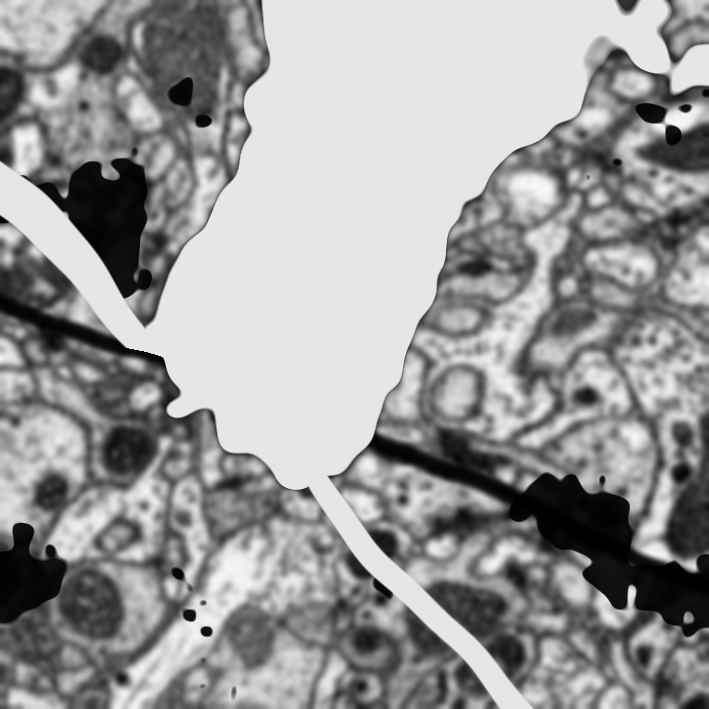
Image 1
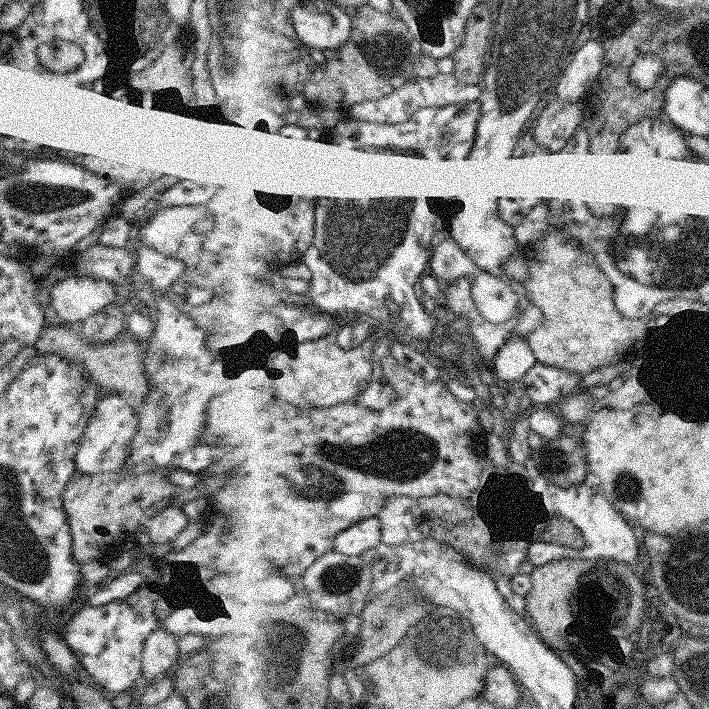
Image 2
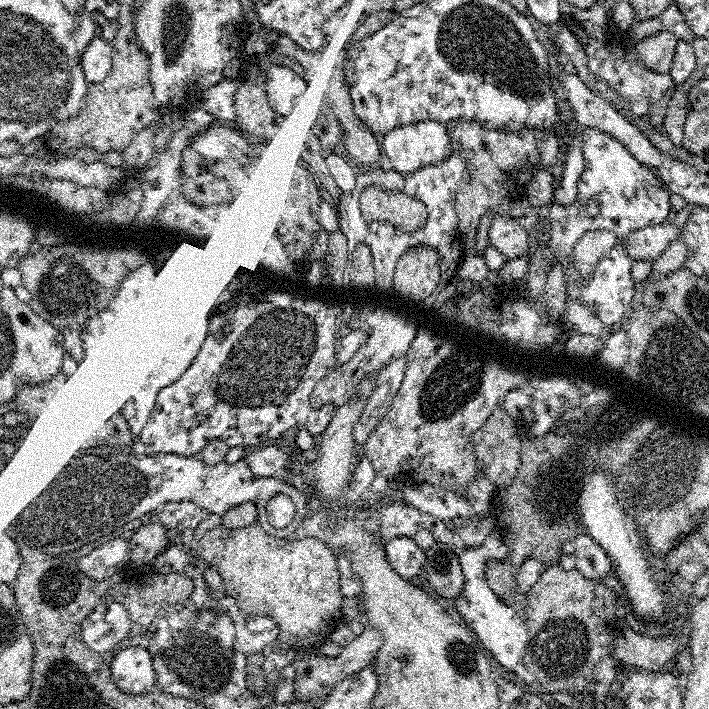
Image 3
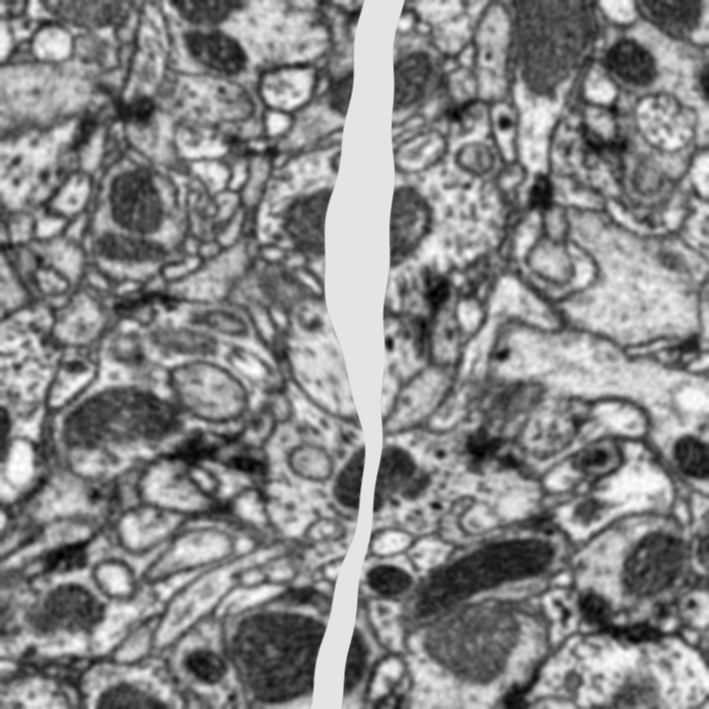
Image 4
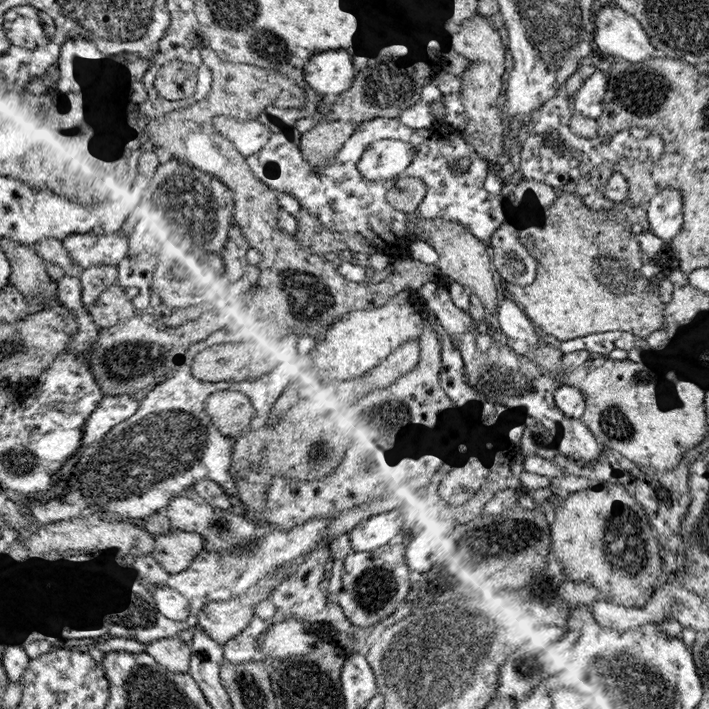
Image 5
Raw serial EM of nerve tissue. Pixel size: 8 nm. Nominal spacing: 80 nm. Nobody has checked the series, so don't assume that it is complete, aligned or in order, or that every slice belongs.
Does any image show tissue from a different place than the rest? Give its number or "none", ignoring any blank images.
none

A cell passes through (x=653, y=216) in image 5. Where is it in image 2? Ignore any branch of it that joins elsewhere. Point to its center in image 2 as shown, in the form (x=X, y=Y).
(x=688, y=103)

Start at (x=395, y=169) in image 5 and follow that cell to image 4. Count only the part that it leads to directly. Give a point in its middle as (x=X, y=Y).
(x=417, y=155)

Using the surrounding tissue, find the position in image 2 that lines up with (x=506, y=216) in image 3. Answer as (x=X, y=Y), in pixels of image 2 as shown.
(x=146, y=531)

